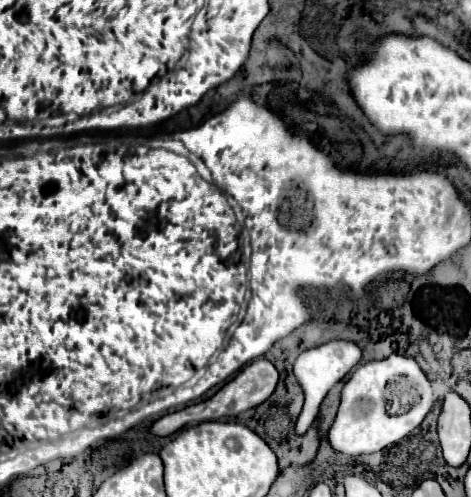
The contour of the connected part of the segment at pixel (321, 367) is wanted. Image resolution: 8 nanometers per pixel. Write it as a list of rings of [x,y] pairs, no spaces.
[[[332,340],[328,344],[322,344],[318,348],[306,350],[298,356],[296,364],[294,364],[294,376],[298,378],[300,386],[304,388],[304,408],[302,408],[293,428],[293,434],[302,436],[310,428],[318,414],[318,408],[322,404],[322,400],[326,398],[328,390],[338,384],[362,358],[362,348],[350,340]]]

